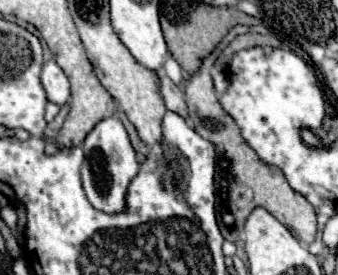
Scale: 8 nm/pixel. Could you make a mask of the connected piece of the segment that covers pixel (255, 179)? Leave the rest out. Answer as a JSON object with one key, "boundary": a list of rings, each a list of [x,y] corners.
{"boundary":[[[204,60],[200,70],[192,76],[190,82],[186,82],[186,104],[190,110],[190,122],[194,130],[210,140],[216,148],[216,202],[220,206],[220,214],[230,214],[234,218],[232,226],[222,226],[222,236],[230,242],[236,242],[238,236],[242,234],[246,216],[256,208],[262,206],[266,208],[274,218],[278,218],[302,244],[310,244],[316,238],[318,232],[318,222],[316,222],[316,210],[314,206],[298,192],[294,192],[282,170],[278,166],[268,166],[264,164],[256,152],[246,144],[246,140],[240,134],[240,128],[232,120],[232,116],[222,108],[218,102],[212,76],[210,76],[210,60]]]}

